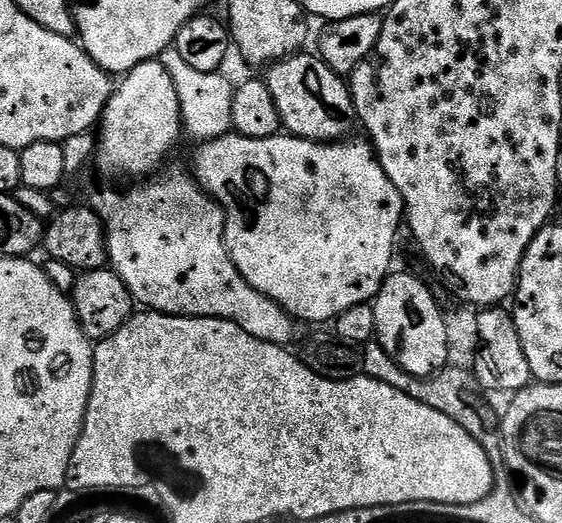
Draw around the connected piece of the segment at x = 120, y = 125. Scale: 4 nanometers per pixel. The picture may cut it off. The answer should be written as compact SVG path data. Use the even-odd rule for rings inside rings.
M161 60L141 61L137 67L117 82L114 94L102 113L101 129L102 134L99 132L96 137L96 161L98 157L98 169L104 176L146 179L163 168L162 160L177 147L178 140L183 140L184 130L180 99L176 95L172 75L168 75Z

